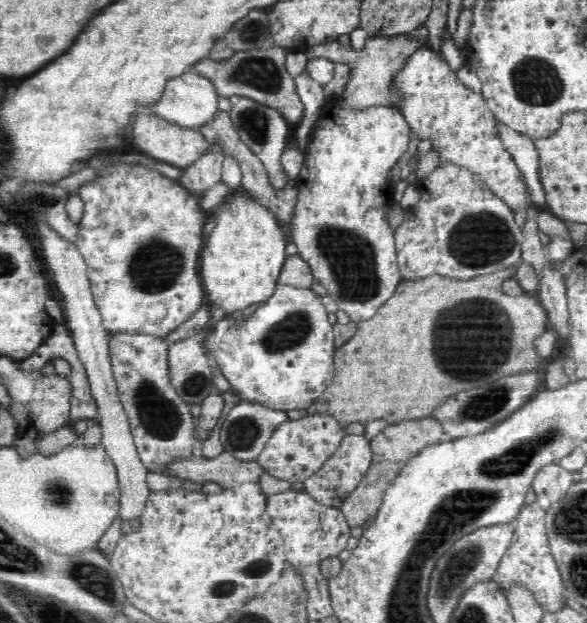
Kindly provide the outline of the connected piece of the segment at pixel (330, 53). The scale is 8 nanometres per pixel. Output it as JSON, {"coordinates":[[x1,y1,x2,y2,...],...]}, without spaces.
{"coordinates":[[407,33,395,37,370,37,361,49,353,49,351,45,343,46,335,41,308,48,305,53,307,60,326,58,335,63,345,63,351,74,341,94,340,106,344,110,365,111,371,107,400,107,405,102,405,94,397,88,402,68,419,50,425,50,425,42,421,43]]}

